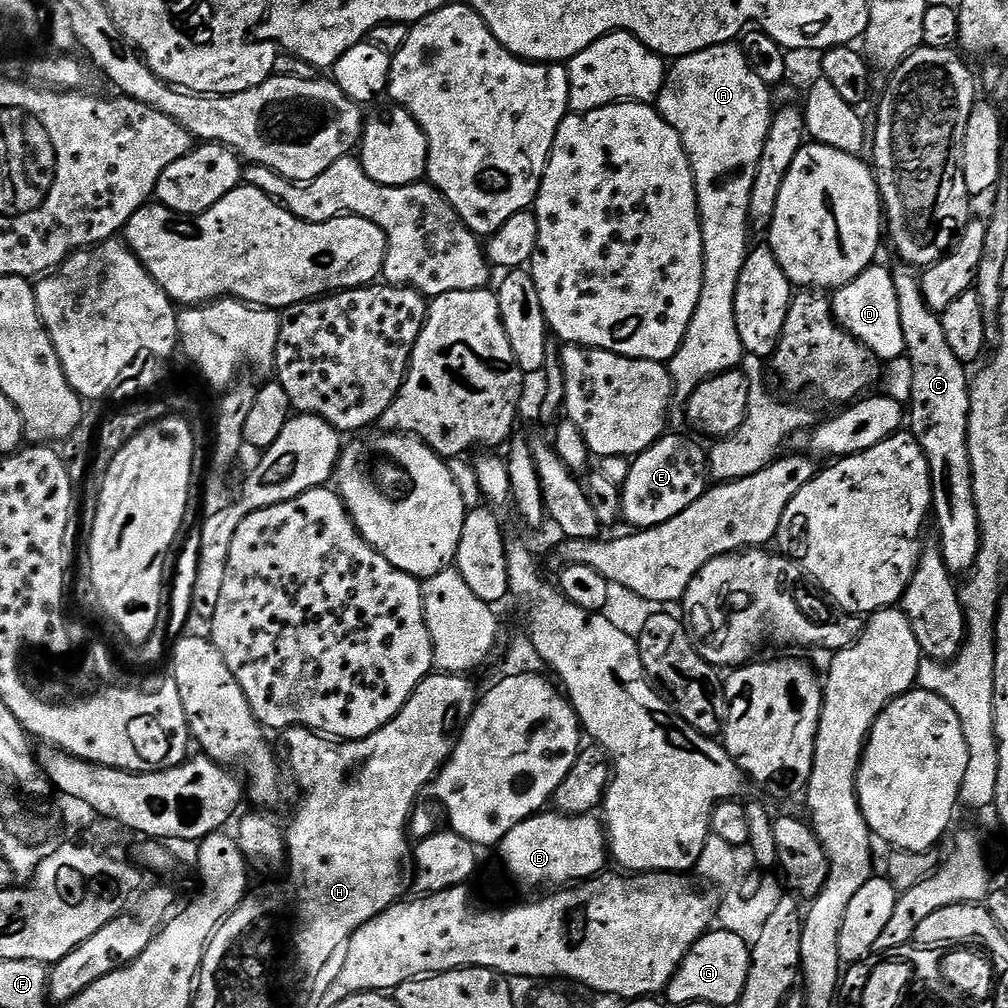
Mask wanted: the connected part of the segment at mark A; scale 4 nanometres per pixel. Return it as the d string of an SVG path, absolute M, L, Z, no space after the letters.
M739 43L719 44L679 57L667 69L658 111L680 135L692 164L704 243L702 294L686 338L670 362L677 401L687 402L704 380L739 369L746 359L735 325L735 291L748 258L750 194L774 115L774 92L750 70Z

